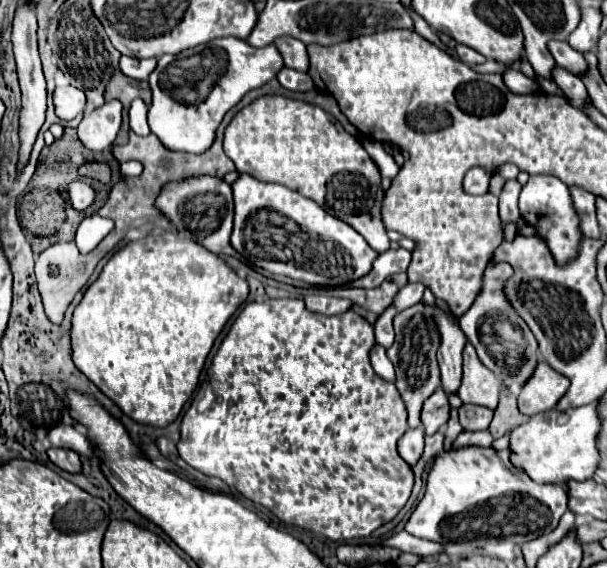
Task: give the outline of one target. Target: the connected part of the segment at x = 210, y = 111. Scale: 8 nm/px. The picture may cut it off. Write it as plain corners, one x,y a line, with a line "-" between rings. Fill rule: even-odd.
235,37
213,39
205,45
183,51
181,55
177,55
171,65
175,69
179,67
179,73
175,71
175,75
165,75
163,55
157,63
157,69
149,77
153,91
149,127
167,149
193,155
201,155
213,145
217,127
221,125
225,113
235,107
245,93
275,79
285,65
279,49
273,43
263,49
255,49
247,41
-
195,55
201,55
199,63

